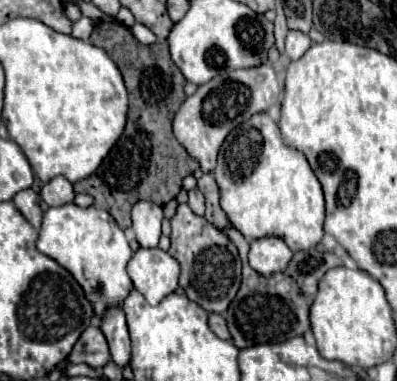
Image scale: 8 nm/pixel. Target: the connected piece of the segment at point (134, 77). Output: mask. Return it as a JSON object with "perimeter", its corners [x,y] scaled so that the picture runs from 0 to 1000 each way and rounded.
{"perimeter":[[[297,55],[242,60],[237,87],[227,92],[227,113],[257,123],[307,186],[327,255],[327,286],[322,286],[317,339],[297,365],[297,375],[282,386],[282,396],[242,444],[242,454],[186,480],[186,501],[232,512],[247,528],[247,538],[262,543],[297,580],[307,601],[317,601],[327,591],[327,554],[343,528],[373,522],[403,538],[423,533],[448,512],[458,470],[469,459],[484,459],[504,438],[499,423],[489,423],[469,402],[469,391],[448,381],[433,349],[438,297],[469,260],[463,249],[469,207],[458,202],[458,186],[438,171],[418,108],[398,108],[388,118],[358,118],[327,87],[327,76]]]}

